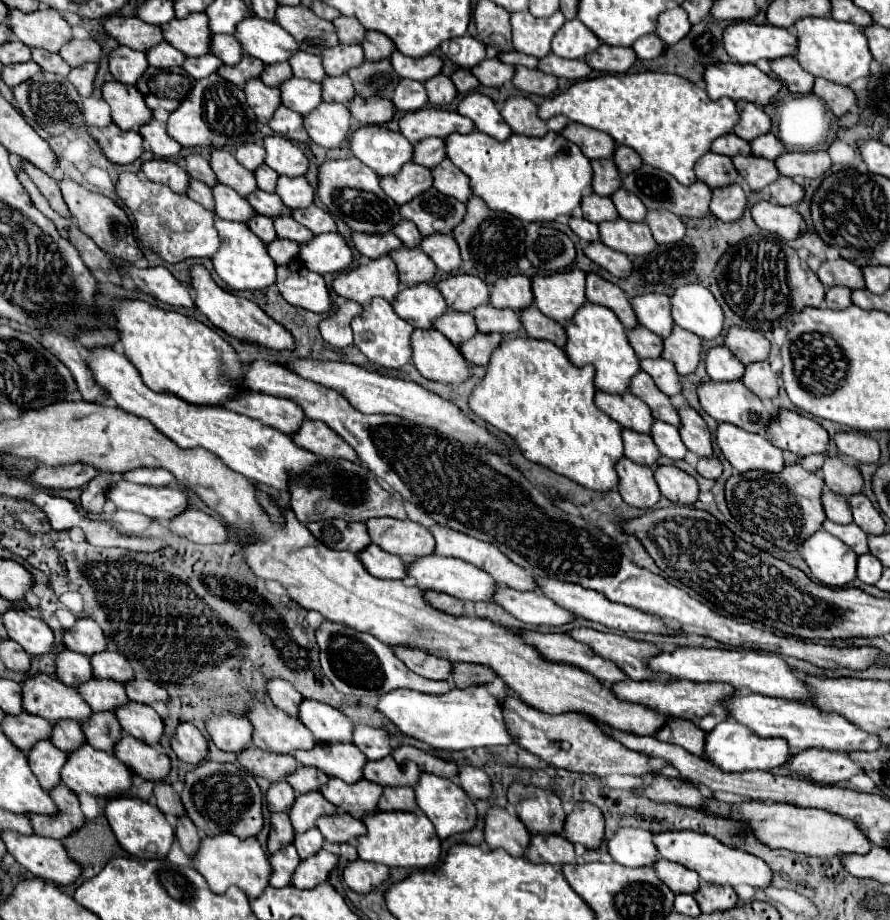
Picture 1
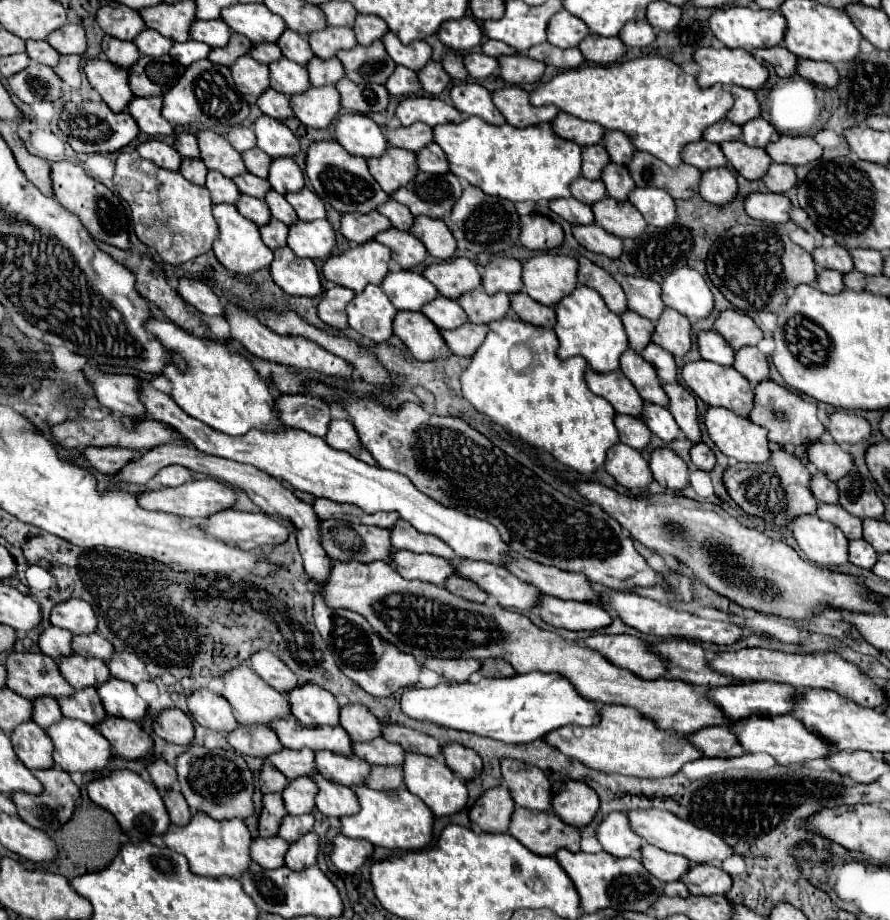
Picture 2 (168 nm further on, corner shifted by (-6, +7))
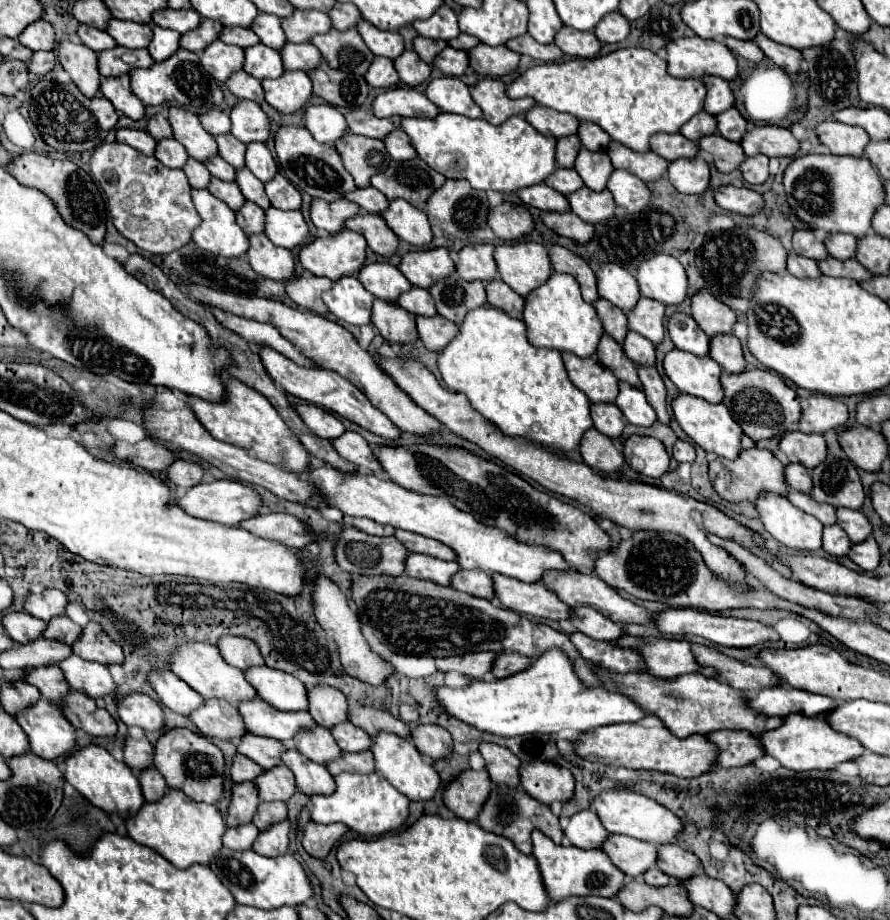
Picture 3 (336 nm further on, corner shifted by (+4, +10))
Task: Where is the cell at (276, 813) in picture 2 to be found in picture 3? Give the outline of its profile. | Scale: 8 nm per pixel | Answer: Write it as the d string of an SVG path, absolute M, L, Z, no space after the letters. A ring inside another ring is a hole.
M243 783L243 785L235 785L233 787L233 801L229 807L229 815L227 815L227 825L237 827L237 825L245 825L253 821L253 815L257 813L259 807L259 791L255 783Z

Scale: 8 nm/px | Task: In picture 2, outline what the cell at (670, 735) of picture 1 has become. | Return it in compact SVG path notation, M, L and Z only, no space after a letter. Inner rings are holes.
M711 726L703 728L689 738L699 750L703 750L709 758L729 758L729 756L745 756L743 748L735 744L735 736L727 732L727 726Z

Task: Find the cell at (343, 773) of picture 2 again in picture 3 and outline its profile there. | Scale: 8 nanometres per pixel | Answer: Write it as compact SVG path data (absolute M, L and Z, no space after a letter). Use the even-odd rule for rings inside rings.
M317 727L313 733L297 733L293 743L301 755L321 765L327 765L343 755L339 745L333 741L333 735L325 727Z

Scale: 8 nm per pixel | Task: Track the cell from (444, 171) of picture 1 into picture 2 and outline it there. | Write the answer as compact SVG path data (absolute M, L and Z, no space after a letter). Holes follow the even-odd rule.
M435 142L427 144L427 148L421 148L415 156L417 156L419 170L423 170L423 172L431 172L431 174L445 174L445 172L449 172L447 158L445 158L443 150Z

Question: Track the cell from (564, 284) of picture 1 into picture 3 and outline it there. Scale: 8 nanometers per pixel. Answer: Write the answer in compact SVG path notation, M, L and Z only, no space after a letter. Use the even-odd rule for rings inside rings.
M539 243L499 245L495 261L503 281L521 297L527 297L553 275L549 253Z

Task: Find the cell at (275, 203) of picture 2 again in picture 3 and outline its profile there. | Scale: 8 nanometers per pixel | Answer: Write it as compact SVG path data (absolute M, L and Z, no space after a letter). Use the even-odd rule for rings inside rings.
M239 169L237 171L237 185L241 189L241 193L245 195L247 201L257 203L261 209L269 209L269 197L265 193L265 185L249 171L249 169Z

